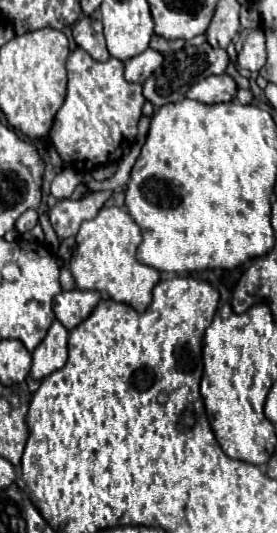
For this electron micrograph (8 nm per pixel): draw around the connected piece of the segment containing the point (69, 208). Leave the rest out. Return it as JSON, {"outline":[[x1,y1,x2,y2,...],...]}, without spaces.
{"outline":[[98,191,98,193,88,193,78,201,72,199,58,201,50,211,50,223,56,235,60,239,76,235,80,223,84,219,94,219,94,215,104,207,110,195,112,195,110,191]]}

